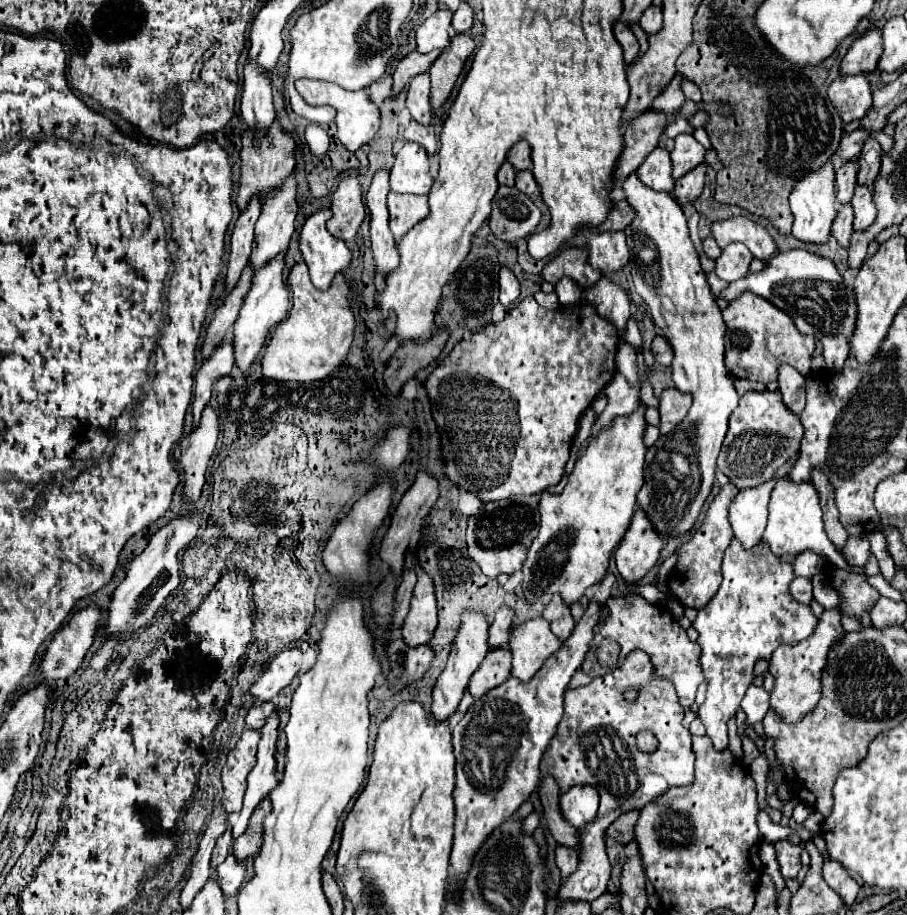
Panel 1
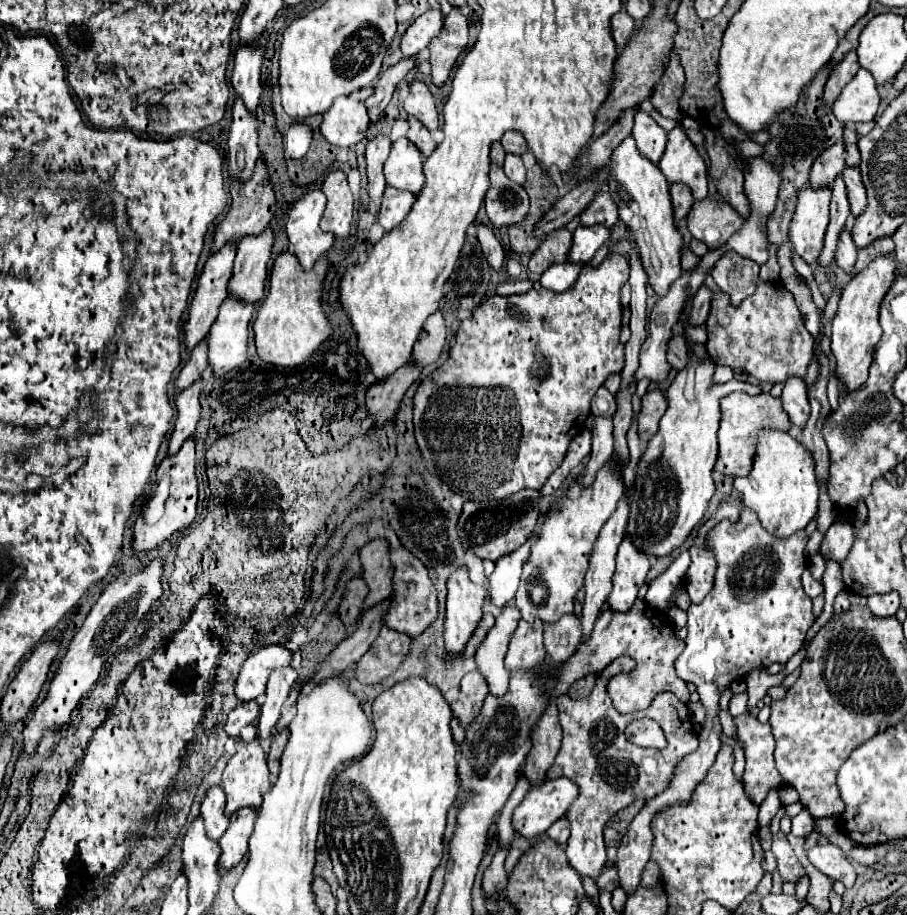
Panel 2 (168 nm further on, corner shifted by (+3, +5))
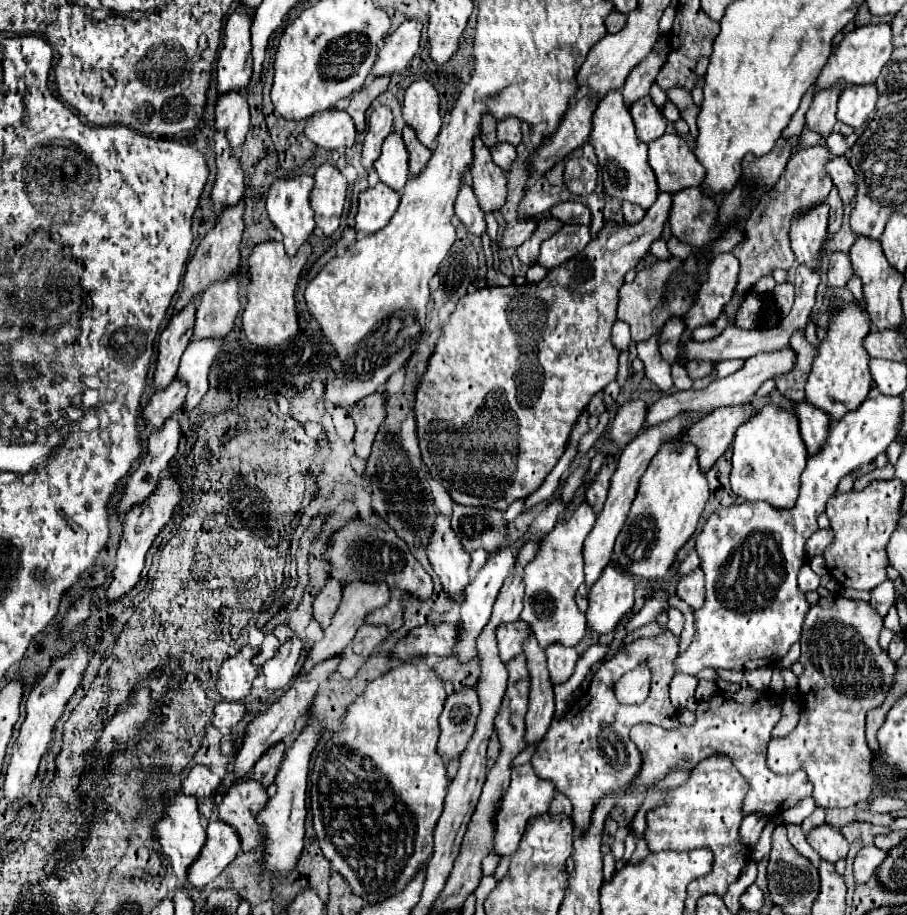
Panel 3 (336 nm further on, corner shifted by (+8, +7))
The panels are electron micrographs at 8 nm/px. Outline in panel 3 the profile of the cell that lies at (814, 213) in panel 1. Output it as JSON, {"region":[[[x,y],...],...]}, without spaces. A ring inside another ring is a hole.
{"region":[[[816,204],[808,212],[798,214],[792,220],[790,240],[792,252],[800,264],[814,264],[818,258],[822,240],[826,238],[826,220],[828,220],[828,204]]]}

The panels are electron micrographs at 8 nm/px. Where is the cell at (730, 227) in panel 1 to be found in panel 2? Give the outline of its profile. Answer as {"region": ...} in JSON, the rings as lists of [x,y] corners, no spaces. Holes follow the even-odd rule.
{"region":[[[703,198],[693,204],[687,214],[687,230],[693,238],[707,244],[707,248],[719,248],[733,236],[743,224],[743,218],[723,200]]]}

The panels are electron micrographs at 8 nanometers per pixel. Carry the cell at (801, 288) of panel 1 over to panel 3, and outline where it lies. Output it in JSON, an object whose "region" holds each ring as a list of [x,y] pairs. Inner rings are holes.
{"region":[[[674,316],[670,318],[664,328],[662,328],[662,336],[660,336],[660,352],[664,356],[664,360],[668,360],[670,364],[676,360],[678,356],[678,344],[680,344],[680,338],[686,330],[686,324],[680,316]]]}

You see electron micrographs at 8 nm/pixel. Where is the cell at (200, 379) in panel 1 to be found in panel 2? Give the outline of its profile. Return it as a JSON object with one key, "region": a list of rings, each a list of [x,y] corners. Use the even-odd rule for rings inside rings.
{"region":[[[197,380],[191,388],[183,390],[175,398],[177,416],[175,416],[175,422],[173,422],[173,432],[171,432],[171,438],[169,438],[169,450],[167,450],[167,454],[177,454],[179,448],[181,448],[181,444],[193,434],[193,430],[197,426],[199,412],[201,412],[199,388],[201,388],[201,380]]]}

